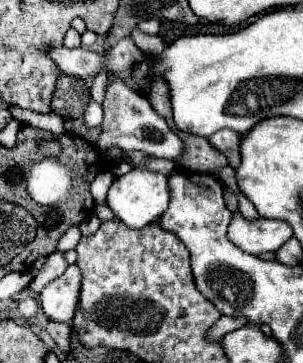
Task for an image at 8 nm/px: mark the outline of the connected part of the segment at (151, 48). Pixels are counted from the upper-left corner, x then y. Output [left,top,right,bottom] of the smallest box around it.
[131,29,167,55]

